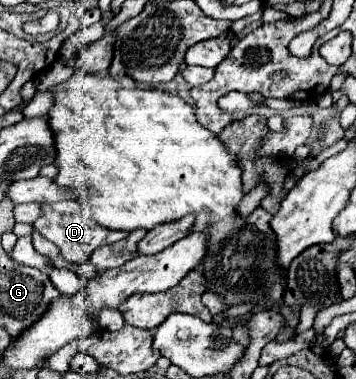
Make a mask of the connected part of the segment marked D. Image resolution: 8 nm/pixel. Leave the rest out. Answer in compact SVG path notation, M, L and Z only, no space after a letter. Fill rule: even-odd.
M61 201L61 203L45 203L43 207L43 215L33 223L33 229L39 231L45 239L49 239L51 243L55 243L59 247L59 255L69 261L69 263L85 263L91 259L91 253L107 243L115 243L123 237L127 237L127 233L123 231L111 231L105 229L101 225L97 225L83 209L77 201Z

